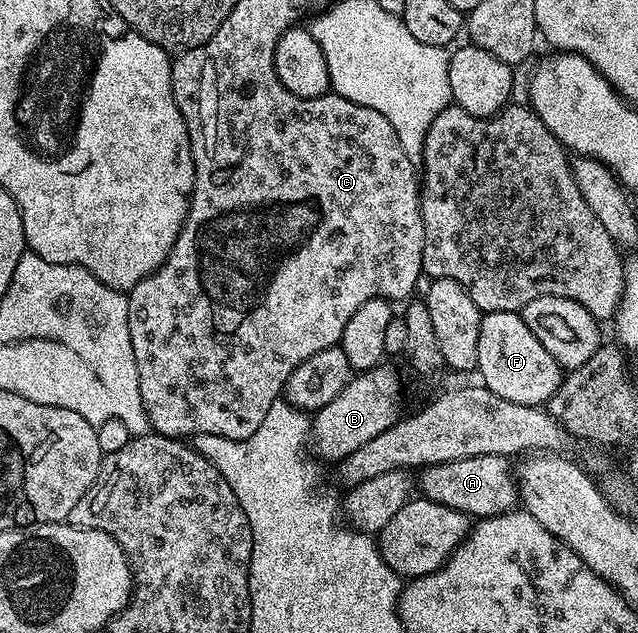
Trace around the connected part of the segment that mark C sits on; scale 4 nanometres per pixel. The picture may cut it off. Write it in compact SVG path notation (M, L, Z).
M218 41L210 47L194 46L192 49L183 50L172 61L172 90L176 106L182 111L184 122L190 135L190 147L192 148L192 158L194 159L194 175L192 176L192 198L188 200L188 214L184 216L184 226L180 229L178 239L174 247L168 253L168 258L161 263L150 275L146 275L137 285L127 290L128 298L128 322L130 323L130 347L134 347L134 359L138 363L138 387L142 393L142 403L148 416L149 426L155 432L160 433L163 437L175 437L177 439L195 439L202 435L218 435L231 441L245 441L258 427L262 427L262 419L266 419L266 411L281 396L285 382L288 376L299 367L306 359L318 355L318 351L333 348L339 342L342 331L346 323L350 323L350 315L375 297L385 298L393 303L399 302L399 297L407 298L412 288L416 285L416 280L422 277L424 268L424 224L420 214L420 191L418 188L418 169L417 166L410 163L406 151L402 151L402 143L398 143L398 135L394 135L394 127L390 127L390 119L386 115L378 115L370 107L362 107L353 101L347 101L344 97L335 95L325 95L323 97L299 97L294 95L284 86L282 79L258 79L258 77L272 77L274 71L270 71L270 63L260 63L260 75L256 77L246 77L242 71L244 67L232 67L232 59L224 59L222 45L230 41Z

